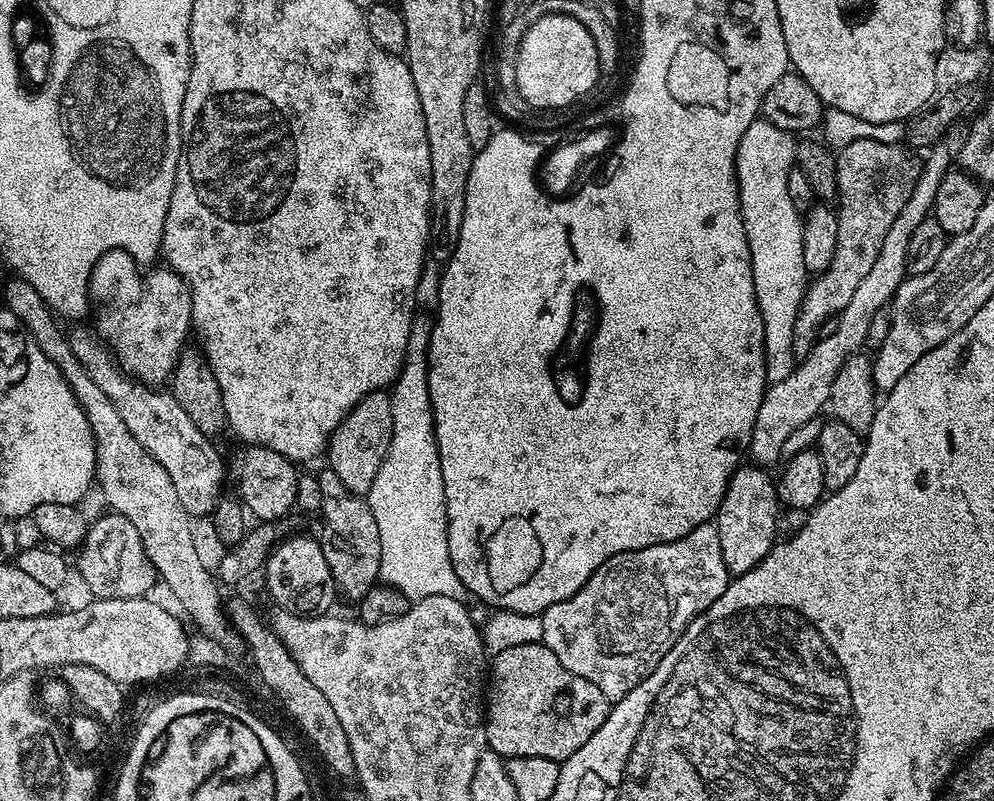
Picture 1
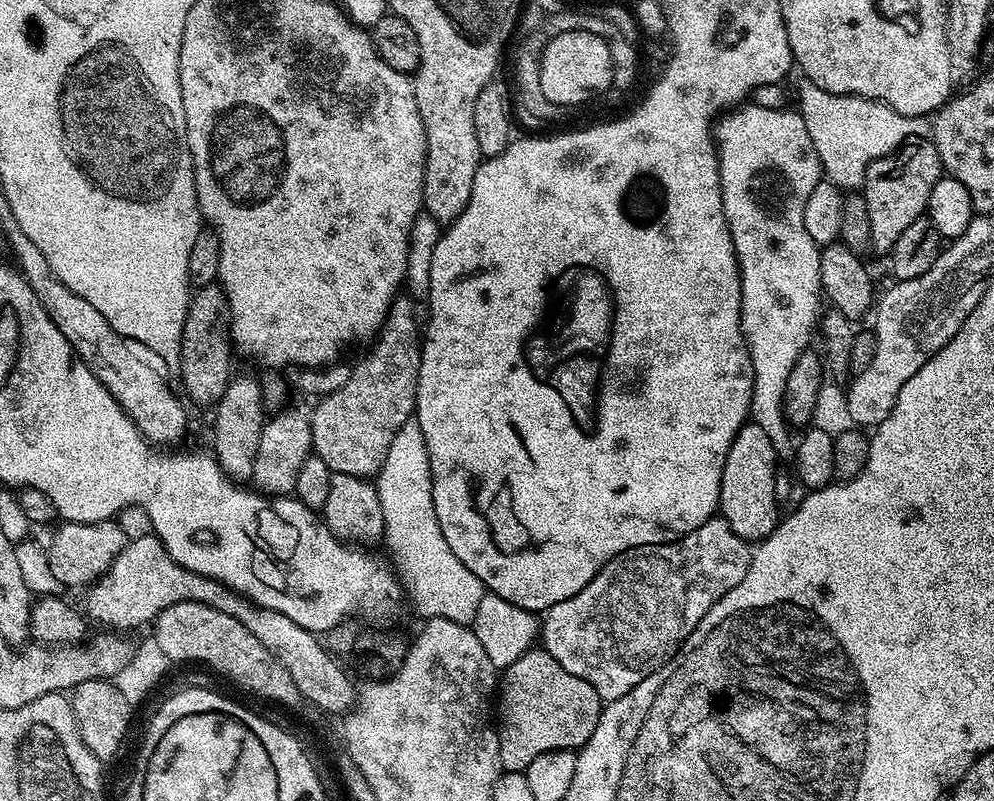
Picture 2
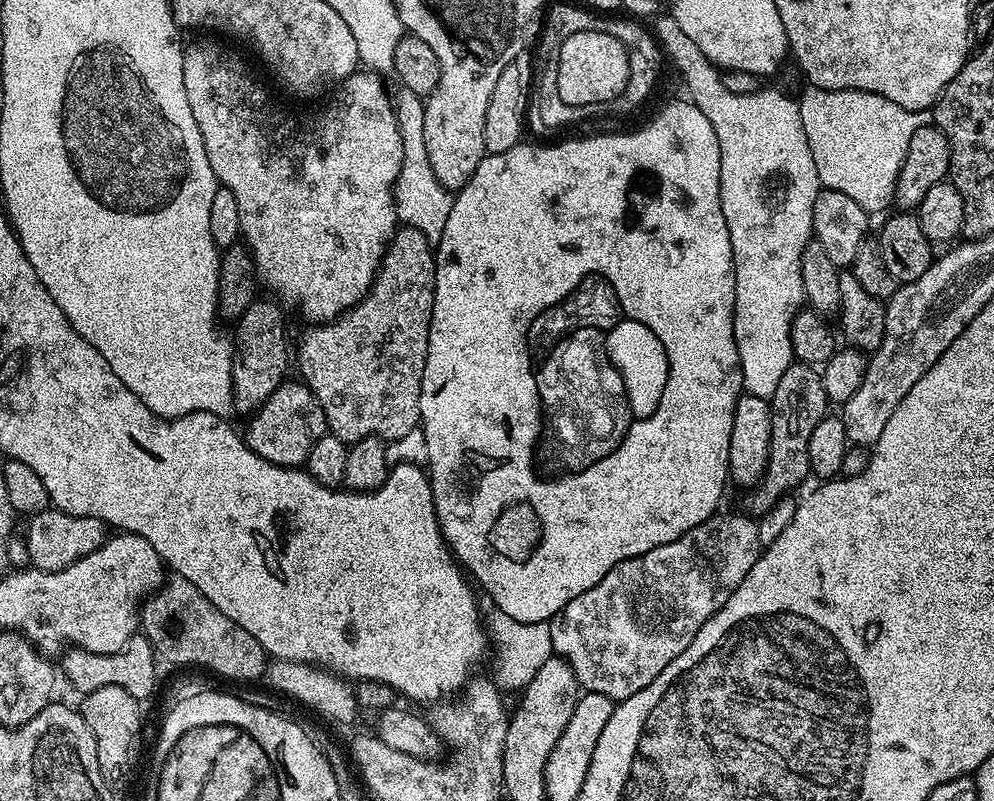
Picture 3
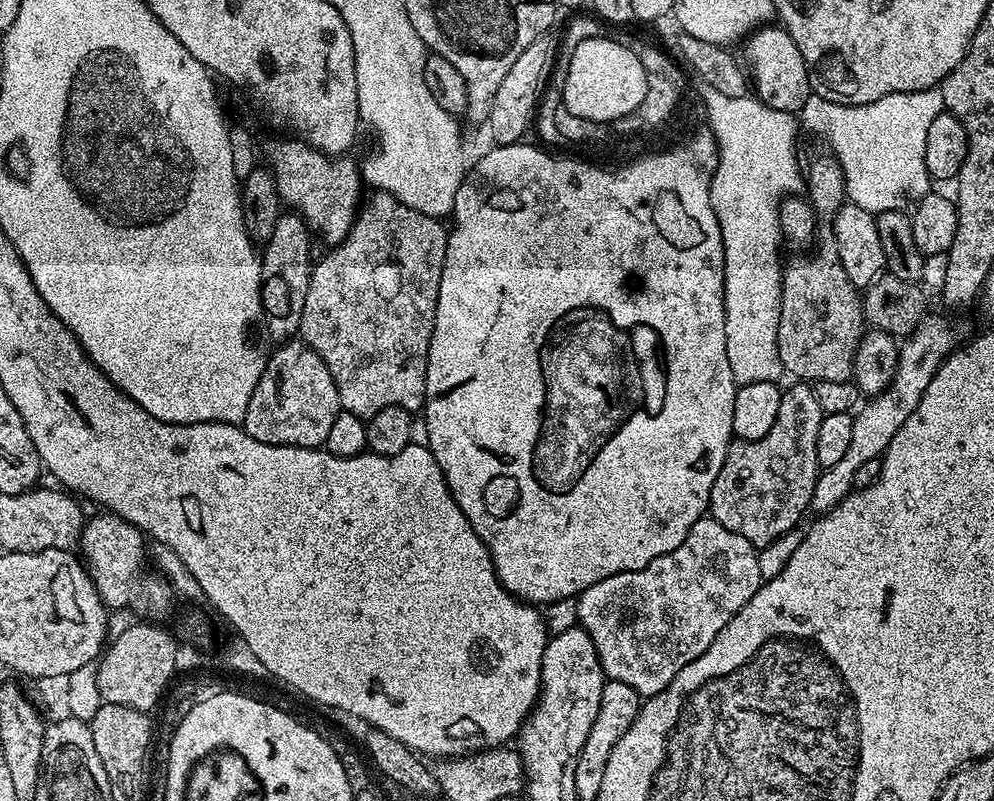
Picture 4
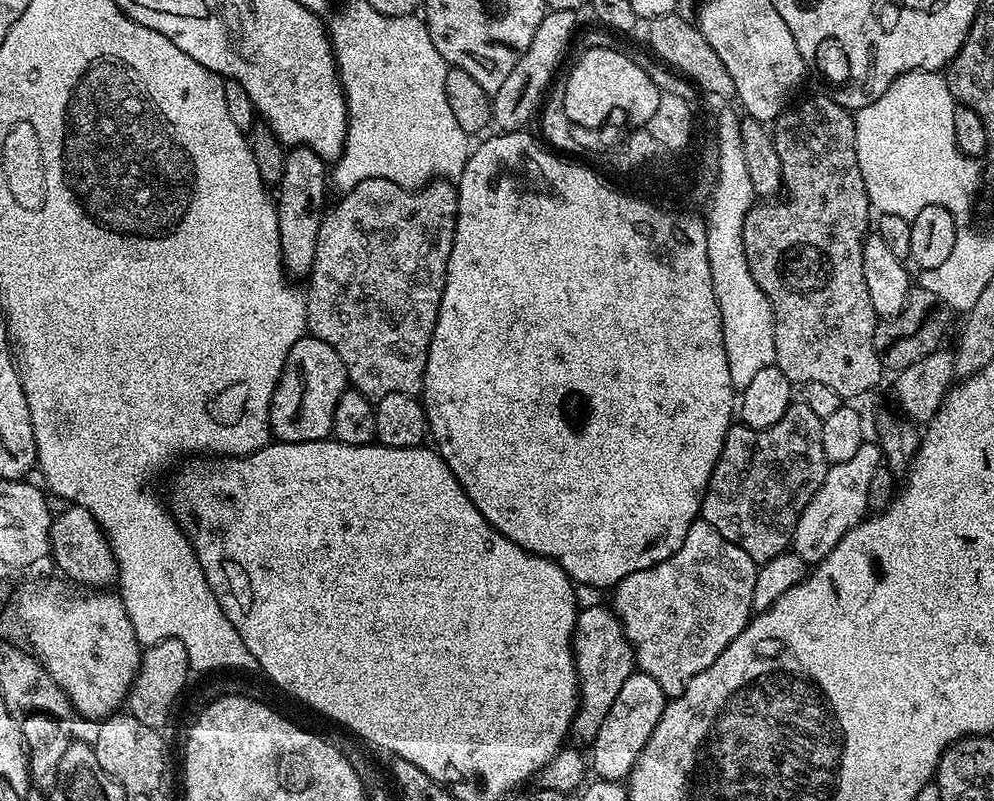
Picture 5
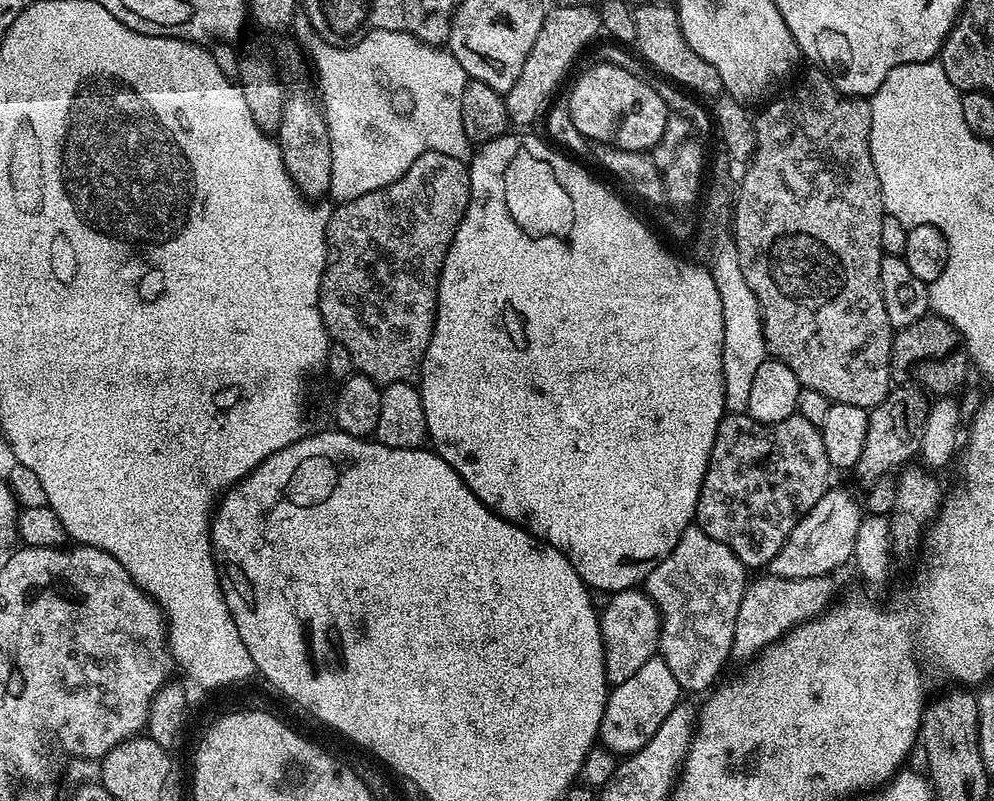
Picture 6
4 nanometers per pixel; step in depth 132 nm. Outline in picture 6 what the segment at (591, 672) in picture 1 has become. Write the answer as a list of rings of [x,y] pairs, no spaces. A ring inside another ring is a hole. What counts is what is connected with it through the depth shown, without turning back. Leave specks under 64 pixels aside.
[[[698,526],[685,530],[682,538],[678,538],[678,546],[674,546],[674,550],[670,550],[670,554],[666,554],[666,558],[662,558],[642,581],[643,591],[648,593],[660,614],[659,659],[670,666],[670,674],[674,674],[678,686],[685,693],[707,693],[721,679],[720,667],[732,656],[738,606],[742,606],[744,589],[749,583],[749,573],[743,562],[730,550],[730,546],[710,538],[710,534]]]

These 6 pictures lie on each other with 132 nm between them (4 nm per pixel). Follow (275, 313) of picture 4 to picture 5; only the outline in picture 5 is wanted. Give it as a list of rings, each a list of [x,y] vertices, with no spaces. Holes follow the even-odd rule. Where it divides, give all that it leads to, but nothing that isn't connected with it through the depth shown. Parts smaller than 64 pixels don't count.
[[[289,147],[284,158],[284,173],[278,185],[280,196],[276,200],[280,257],[289,277],[307,277],[312,271],[314,250],[318,246],[318,230],[326,211],[324,199],[328,196],[328,188],[330,180],[326,175],[326,162],[323,158],[312,148]]]

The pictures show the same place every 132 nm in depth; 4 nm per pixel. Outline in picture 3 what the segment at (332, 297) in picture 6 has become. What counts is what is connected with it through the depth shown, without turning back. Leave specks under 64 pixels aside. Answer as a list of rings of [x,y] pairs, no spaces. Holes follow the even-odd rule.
[[[407,226],[397,227],[396,235],[388,243],[388,251],[384,254],[384,263],[380,265],[372,290],[367,292],[354,308],[349,308],[335,320],[316,322],[312,328],[300,340],[300,368],[304,371],[303,379],[316,396],[316,400],[322,406],[324,417],[328,423],[328,432],[336,436],[345,444],[351,446],[367,436],[379,436],[385,442],[391,442],[402,438],[402,434],[410,434],[420,423],[420,391],[422,390],[422,370],[428,353],[428,327],[432,321],[432,303],[434,302],[434,286],[436,285],[436,257],[433,245],[418,230]]]

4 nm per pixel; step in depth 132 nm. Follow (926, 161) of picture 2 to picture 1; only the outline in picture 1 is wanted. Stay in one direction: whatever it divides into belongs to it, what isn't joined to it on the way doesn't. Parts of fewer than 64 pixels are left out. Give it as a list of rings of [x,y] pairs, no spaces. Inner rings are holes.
[[[859,140],[839,149],[836,156],[838,246],[827,270],[819,273],[804,291],[794,330],[794,354],[797,358],[804,357],[817,341],[818,332],[812,328],[822,327],[828,319],[829,323],[840,315],[846,302],[850,302],[854,290],[858,290],[858,282],[862,282],[870,266],[874,266],[886,230],[894,226],[894,218],[898,218],[902,206],[906,206],[906,198],[910,198],[914,190],[922,164],[911,156],[913,153],[907,147],[900,147],[904,146],[896,142]]]

